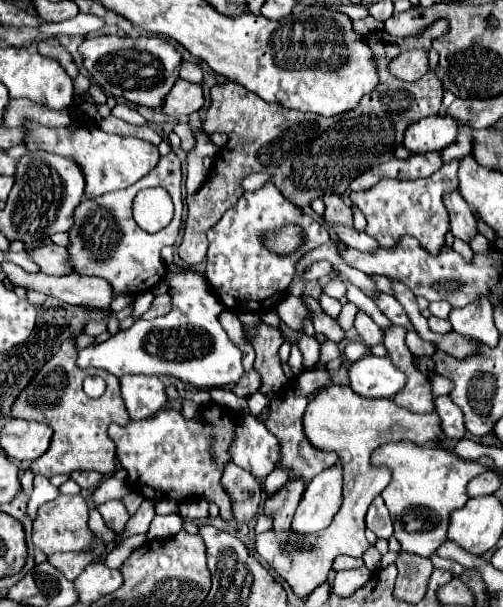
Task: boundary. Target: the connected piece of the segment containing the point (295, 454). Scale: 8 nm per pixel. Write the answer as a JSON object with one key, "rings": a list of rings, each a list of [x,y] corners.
{"rings":[[[321,367],[317,371],[311,371],[311,373],[301,373],[289,383],[289,387],[285,389],[285,393],[281,397],[271,401],[271,413],[269,413],[267,421],[265,421],[265,427],[279,439],[281,457],[279,457],[277,467],[289,471],[289,481],[303,479],[305,483],[309,483],[323,469],[329,469],[329,467],[333,467],[337,463],[335,453],[319,453],[317,449],[313,449],[309,445],[309,441],[305,441],[305,433],[301,429],[301,417],[303,417],[303,411],[307,407],[307,401],[309,401],[311,393],[327,387],[329,383],[331,383],[329,381],[329,371],[325,367]]]}

